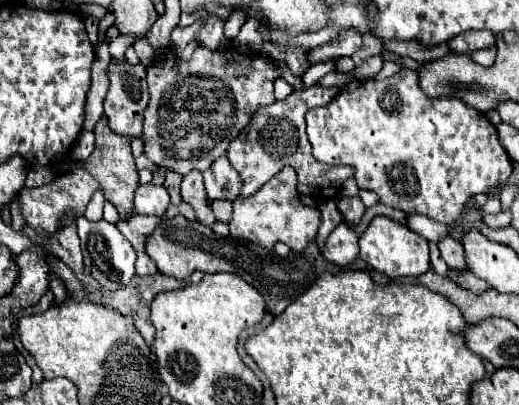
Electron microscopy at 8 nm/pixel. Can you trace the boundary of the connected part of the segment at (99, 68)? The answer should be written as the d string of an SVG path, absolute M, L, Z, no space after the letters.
M108 38L106 42L96 50L96 60L92 66L92 88L88 92L88 102L86 102L86 120L82 124L82 132L92 132L94 124L102 116L102 104L108 92L108 64L110 64L110 54L108 54Z

